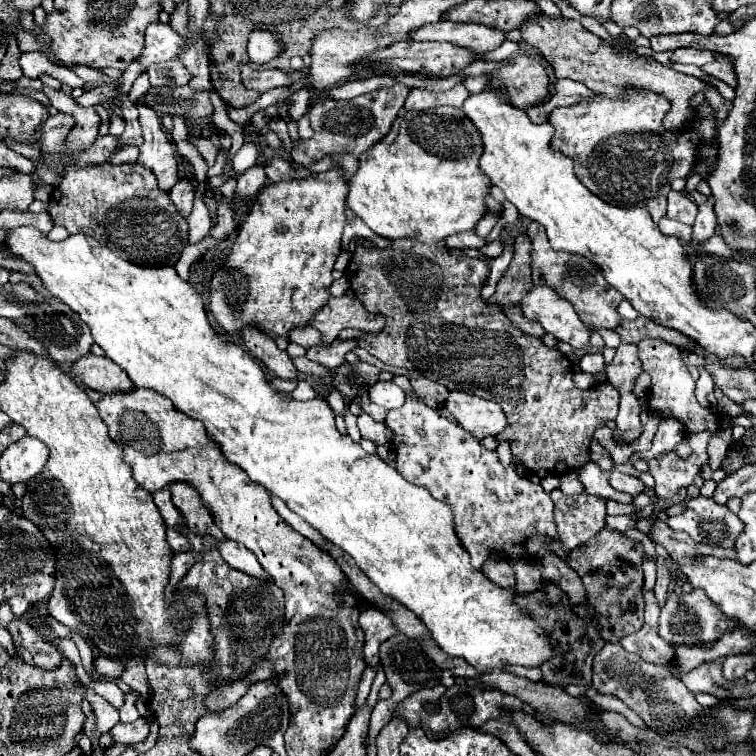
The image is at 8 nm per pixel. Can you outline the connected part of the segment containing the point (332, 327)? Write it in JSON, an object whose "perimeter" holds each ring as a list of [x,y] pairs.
{"perimeter":[[[331,296],[329,302],[319,308],[309,322],[315,330],[321,332],[321,344],[329,346],[335,342],[343,328],[361,328],[367,332],[379,332],[385,326],[383,316],[371,316],[359,300],[351,300],[349,296]]]}

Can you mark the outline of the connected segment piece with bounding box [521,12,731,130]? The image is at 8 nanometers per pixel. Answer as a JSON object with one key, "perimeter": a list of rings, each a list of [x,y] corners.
{"perimeter":[[[541,12],[539,18],[531,18],[531,22],[523,22],[521,36],[527,44],[531,44],[533,48],[539,50],[541,58],[545,58],[551,64],[555,78],[569,78],[569,80],[581,82],[587,88],[591,88],[595,94],[605,94],[611,98],[621,96],[627,88],[647,88],[647,90],[667,96],[673,102],[671,112],[665,118],[667,120],[665,126],[669,130],[675,130],[693,118],[693,112],[689,108],[689,98],[701,90],[707,96],[707,102],[715,110],[717,124],[721,124],[723,118],[727,118],[727,112],[731,110],[731,102],[725,102],[723,96],[717,92],[717,88],[707,86],[707,90],[705,90],[703,80],[681,74],[677,70],[673,70],[671,66],[663,66],[661,62],[657,62],[651,56],[637,56],[637,54],[631,54],[625,50],[617,50],[603,38],[585,30],[581,26],[581,22],[577,22],[577,20],[557,20],[557,18],[551,18]]]}

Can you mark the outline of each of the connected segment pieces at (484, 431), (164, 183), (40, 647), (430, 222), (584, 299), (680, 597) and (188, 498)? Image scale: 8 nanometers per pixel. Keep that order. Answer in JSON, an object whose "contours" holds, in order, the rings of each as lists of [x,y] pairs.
{"contours":[[[[453,390],[443,406],[465,430],[479,440],[485,436],[497,436],[507,426],[501,406],[493,400],[483,400],[479,396]]],[[[137,102],[139,122],[143,130],[143,146],[139,162],[153,170],[159,180],[161,190],[171,190],[179,180],[179,166],[173,150],[173,142],[165,132],[159,114],[153,108],[147,108]]],[[[13,620],[9,624],[9,632],[13,636],[15,650],[23,662],[39,666],[43,670],[55,670],[55,666],[59,666],[59,662],[63,660],[59,650],[53,644],[45,642],[31,624],[23,620]]],[[[439,106],[437,114],[405,112],[395,120],[391,132],[381,142],[359,156],[361,166],[349,180],[347,206],[377,236],[389,240],[413,238],[423,244],[435,244],[447,236],[473,230],[487,214],[485,198],[493,186],[491,180],[479,170],[479,154],[483,154],[483,140],[461,108]]],[[[531,222],[525,230],[525,236],[533,244],[533,254],[531,254],[531,278],[535,286],[549,286],[553,288],[561,298],[569,300],[575,306],[575,312],[583,320],[585,326],[593,328],[615,328],[619,326],[619,316],[617,316],[617,306],[623,298],[611,298],[611,286],[605,282],[603,274],[591,266],[587,258],[565,254],[565,252],[555,252],[547,244],[547,234],[539,222]]],[[[703,590],[693,592],[671,592],[665,600],[665,606],[661,608],[659,616],[659,636],[667,644],[677,646],[713,646],[717,638],[723,636],[727,630],[729,618],[703,594]]],[[[177,482],[177,484],[171,484],[169,486],[169,492],[173,496],[173,504],[177,506],[177,510],[181,510],[185,522],[187,522],[187,528],[205,538],[205,536],[213,536],[215,540],[223,540],[225,534],[215,526],[213,522],[213,516],[211,512],[203,506],[199,494],[195,488],[183,484],[183,482]]]]}

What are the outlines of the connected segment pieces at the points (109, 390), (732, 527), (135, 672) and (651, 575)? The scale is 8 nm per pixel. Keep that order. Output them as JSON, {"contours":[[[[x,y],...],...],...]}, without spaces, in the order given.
{"contours":[[[[87,354],[85,358],[77,360],[73,366],[73,376],[87,388],[97,390],[101,394],[115,394],[115,392],[131,392],[133,382],[111,362],[107,356],[93,356]]],[[[705,496],[691,498],[685,512],[679,516],[669,516],[667,524],[673,530],[687,532],[699,544],[721,548],[733,548],[735,538],[743,530],[743,522],[737,514]]],[[[131,656],[131,658],[126,660],[121,680],[137,691],[142,697],[146,699],[151,697],[152,689],[148,683],[141,656]]],[[[645,554],[643,561],[644,586],[648,590],[653,590],[656,582],[656,566],[652,556]]]]}

